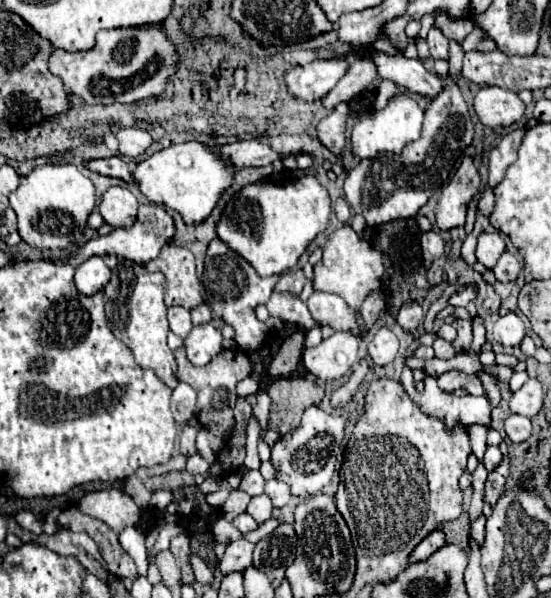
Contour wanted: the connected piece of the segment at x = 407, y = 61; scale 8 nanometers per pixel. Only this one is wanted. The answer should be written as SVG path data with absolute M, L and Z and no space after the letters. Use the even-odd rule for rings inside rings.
M352 46L348 52L354 54L356 58L366 58L374 62L380 78L392 80L394 84L400 84L410 92L416 92L420 96L436 96L442 90L440 78L428 72L418 58L406 58L402 52L396 54L378 52L372 46L362 48Z

